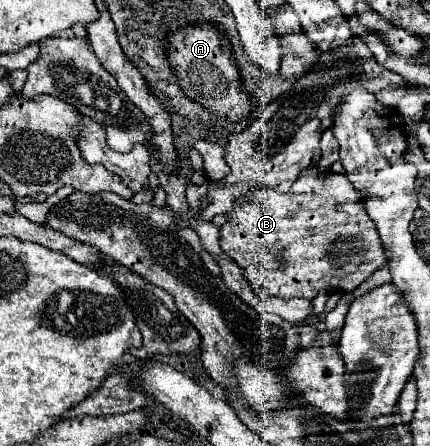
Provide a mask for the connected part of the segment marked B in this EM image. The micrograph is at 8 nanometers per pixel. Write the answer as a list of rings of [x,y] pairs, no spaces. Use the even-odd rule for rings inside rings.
[[[307,169],[287,193],[255,191],[253,195],[239,197],[235,201],[231,215],[227,215],[227,225],[221,227],[219,245],[243,269],[243,277],[251,283],[251,287],[263,287],[271,297],[313,299],[313,295],[317,295],[321,289],[353,291],[373,271],[377,271],[381,265],[387,263],[387,255],[383,255],[383,245],[379,243],[379,233],[375,231],[375,223],[367,219],[367,211],[362,206],[366,196],[355,191],[343,174],[325,173],[321,169]],[[353,243],[359,245],[357,247],[359,251],[353,255],[355,259],[351,259],[351,253],[347,253],[345,249],[343,253],[339,249],[341,245],[353,245]],[[267,251],[275,255],[273,261],[267,261]]]

